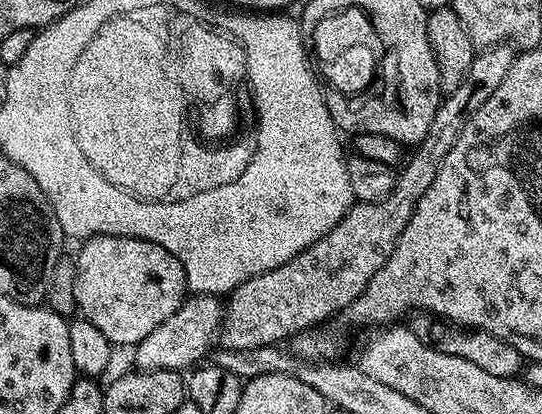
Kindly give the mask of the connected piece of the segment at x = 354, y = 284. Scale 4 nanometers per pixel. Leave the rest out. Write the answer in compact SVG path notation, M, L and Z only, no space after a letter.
M496 44L480 49L474 55L471 70L467 70L467 78L463 78L463 82L455 86L455 90L442 99L435 118L431 118L431 126L424 140L412 149L413 157L410 160L408 157L404 161L403 167L396 173L393 190L384 199L354 203L348 214L326 236L319 238L319 242L307 246L307 250L303 250L283 266L267 274L259 274L243 282L234 292L228 293L221 317L220 347L239 351L251 350L259 346L277 346L292 340L295 334L303 330L324 325L328 321L325 319L335 315L336 312L337 315L344 313L345 308L351 306L351 302L355 302L359 294L363 294L367 282L371 282L371 278L375 278L375 274L383 270L387 258L391 258L395 250L395 242L399 242L399 234L403 234L407 222L411 222L411 214L419 198L427 194L431 182L435 182L435 174L439 174L439 166L443 166L443 158L451 154L451 146L455 146L465 121L475 114L475 110L479 110L479 106L483 106L483 102L487 102L487 98L491 98L491 94L495 94L495 90L499 90L503 78L507 78L507 70L511 70L518 55L518 49L512 44Z

